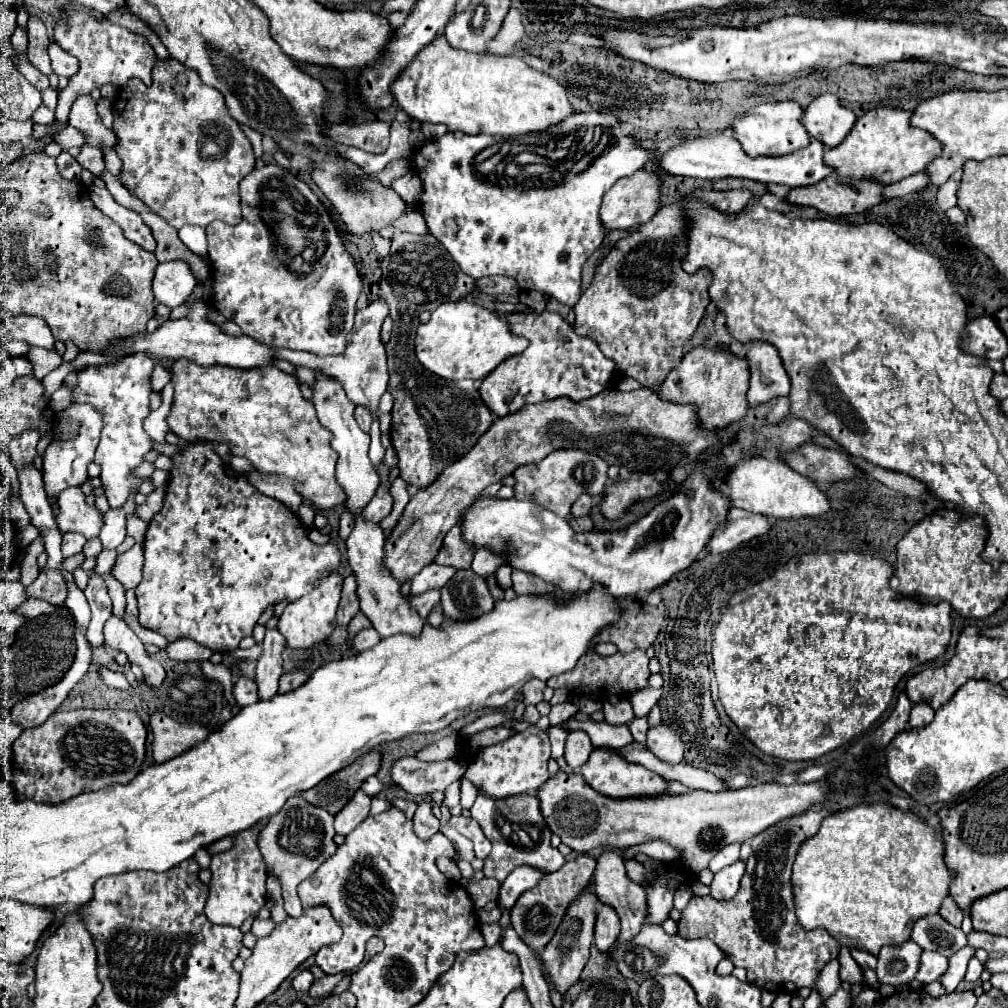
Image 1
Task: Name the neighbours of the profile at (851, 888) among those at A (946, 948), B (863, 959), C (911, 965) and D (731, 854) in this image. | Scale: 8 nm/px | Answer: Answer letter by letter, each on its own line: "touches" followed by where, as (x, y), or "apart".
A: touches (917, 920)
B: touches (863, 950)
C: touches (892, 944)
D: apart

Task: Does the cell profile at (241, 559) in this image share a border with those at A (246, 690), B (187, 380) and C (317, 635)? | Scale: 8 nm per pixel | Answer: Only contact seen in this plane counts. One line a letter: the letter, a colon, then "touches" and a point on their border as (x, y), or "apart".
A: apart
B: touches (210, 440)
C: touches (313, 588)

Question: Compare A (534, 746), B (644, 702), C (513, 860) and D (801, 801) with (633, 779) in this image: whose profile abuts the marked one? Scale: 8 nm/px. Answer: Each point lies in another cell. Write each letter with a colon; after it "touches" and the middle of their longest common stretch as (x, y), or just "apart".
A: apart
B: apart
C: apart
D: touches (616, 797)

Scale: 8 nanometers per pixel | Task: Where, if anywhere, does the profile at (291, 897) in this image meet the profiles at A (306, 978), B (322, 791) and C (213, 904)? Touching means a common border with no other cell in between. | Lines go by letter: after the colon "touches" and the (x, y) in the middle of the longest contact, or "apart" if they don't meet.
A: apart
B: touches (316, 806)
C: touches (260, 849)

